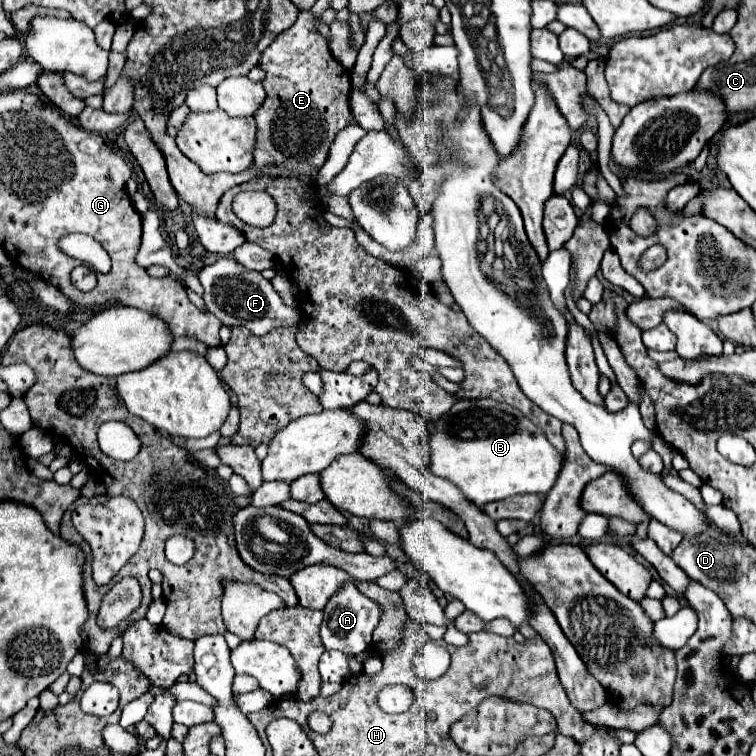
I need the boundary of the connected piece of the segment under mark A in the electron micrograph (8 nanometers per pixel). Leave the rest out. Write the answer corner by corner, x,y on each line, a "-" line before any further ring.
346,581
338,589
338,593
334,593
328,599
324,607
324,621
320,625
320,639
324,649
338,649
346,655
358,655
366,651
372,639
372,631
378,625
380,617
382,617
382,607
376,601
362,595
354,581

